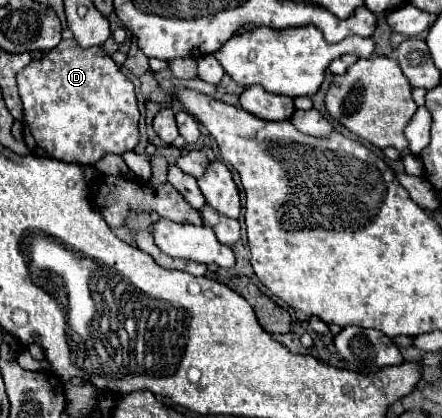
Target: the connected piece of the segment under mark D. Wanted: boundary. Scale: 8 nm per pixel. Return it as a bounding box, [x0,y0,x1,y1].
[17,39,139,165]

